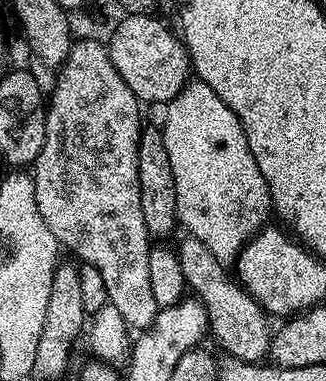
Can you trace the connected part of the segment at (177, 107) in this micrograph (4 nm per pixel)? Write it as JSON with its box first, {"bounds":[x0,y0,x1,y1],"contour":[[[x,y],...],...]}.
{"bounds":[160,80,272,263],"contour":[[[197,80],[187,82],[172,101],[165,103],[164,110],[166,123],[161,123],[160,129],[176,175],[179,223],[186,225],[185,233],[200,240],[217,260],[233,263],[272,214],[268,184],[252,148],[248,148],[248,136],[244,136],[236,112],[208,84]]]}

